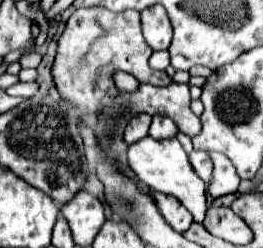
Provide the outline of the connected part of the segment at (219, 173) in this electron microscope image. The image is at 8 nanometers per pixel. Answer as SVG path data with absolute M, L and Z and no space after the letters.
M207 152L207 154L211 158L211 162L213 162L213 178L211 178L211 184L209 184L207 192L213 198L219 198L219 196L237 192L241 180L239 180L233 164L229 162L229 158L225 158L219 152Z

